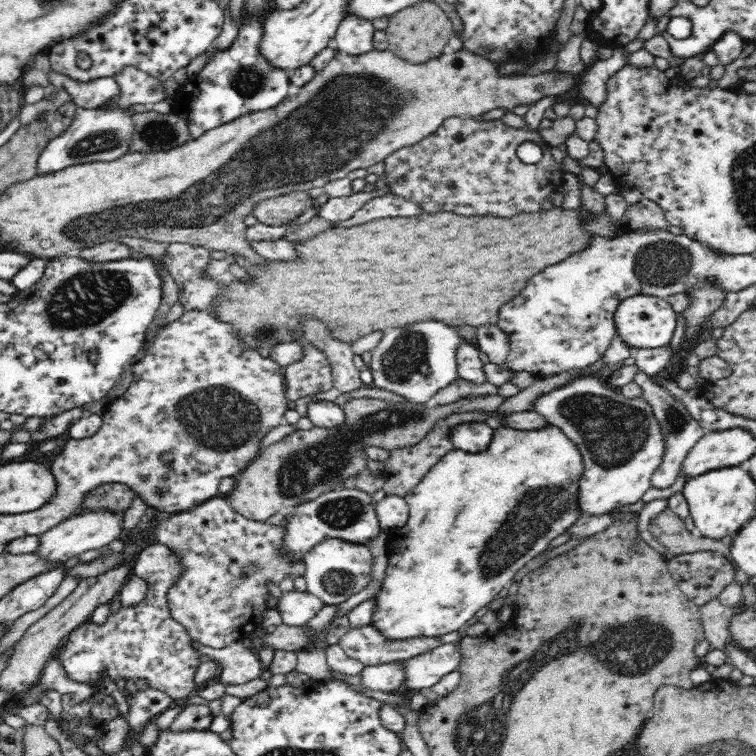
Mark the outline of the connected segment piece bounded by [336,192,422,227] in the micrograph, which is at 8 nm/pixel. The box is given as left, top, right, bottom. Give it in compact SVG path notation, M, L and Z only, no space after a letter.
M388 192L386 195L373 198L368 204L364 204L364 208L360 208L352 218L342 220L336 225L349 227L379 218L411 217L420 213L422 213L422 210L413 202L408 202Z

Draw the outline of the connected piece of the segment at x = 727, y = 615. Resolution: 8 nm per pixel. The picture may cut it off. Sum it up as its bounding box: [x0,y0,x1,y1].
[701,597,736,650]

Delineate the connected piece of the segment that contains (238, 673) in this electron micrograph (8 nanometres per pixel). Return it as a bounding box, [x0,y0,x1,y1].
[191,641,264,686]

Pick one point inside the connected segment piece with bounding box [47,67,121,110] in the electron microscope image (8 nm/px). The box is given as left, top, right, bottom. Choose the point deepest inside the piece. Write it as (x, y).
(88, 95)

